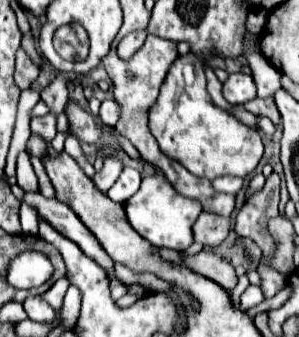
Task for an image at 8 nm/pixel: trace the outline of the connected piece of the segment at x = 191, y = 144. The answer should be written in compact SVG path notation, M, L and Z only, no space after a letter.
M193 53L177 57L169 67L161 93L149 109L149 129L167 157L177 159L193 175L211 181L221 175L247 177L263 155L257 129L243 125L237 117L213 105L205 87L205 65Z

